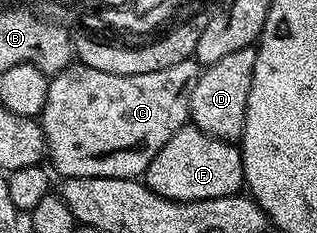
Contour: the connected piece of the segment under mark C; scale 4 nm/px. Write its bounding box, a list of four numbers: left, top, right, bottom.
[41,59,200,179]

